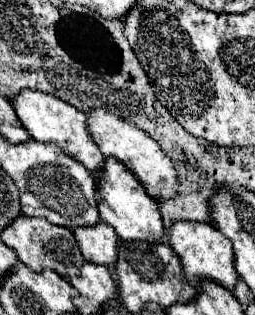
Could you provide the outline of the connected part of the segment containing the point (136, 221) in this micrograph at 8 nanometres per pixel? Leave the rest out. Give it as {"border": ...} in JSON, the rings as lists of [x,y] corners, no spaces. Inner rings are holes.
{"border":[[[113,156],[105,158],[103,168],[97,174],[97,208],[105,224],[113,226],[121,240],[147,240],[161,242],[163,224],[159,216],[157,202],[145,192],[145,188],[135,180],[135,176]]]}

